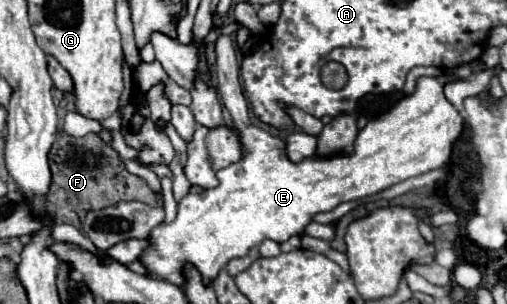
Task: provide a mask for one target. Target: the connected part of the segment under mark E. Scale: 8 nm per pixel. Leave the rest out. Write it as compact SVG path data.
M220 35L216 39L216 73L218 73L218 91L222 95L224 107L230 111L240 145L242 145L242 159L234 165L228 165L216 173L220 185L202 193L188 193L182 203L178 203L178 215L172 223L160 223L150 233L150 247L144 249L140 255L140 263L148 269L148 277L156 277L162 281L170 281L178 287L186 285L184 269L186 265L194 265L202 277L202 283L210 285L220 269L236 257L244 257L252 247L260 245L264 239L272 239L276 243L284 243L292 235L304 231L304 227L314 219L316 213L332 211L336 205L346 201L364 199L384 191L404 179L418 177L432 169L442 169L452 153L452 143L462 133L462 117L458 111L446 101L444 97L444 83L456 77L420 77L416 91L402 101L398 101L388 113L372 119L356 137L356 149L350 155L336 155L336 157L310 157L300 163L292 163L286 157L284 141L280 137L272 137L268 131L252 125L248 117L248 103L240 87L238 79L238 61L236 51L232 45L230 35Z

